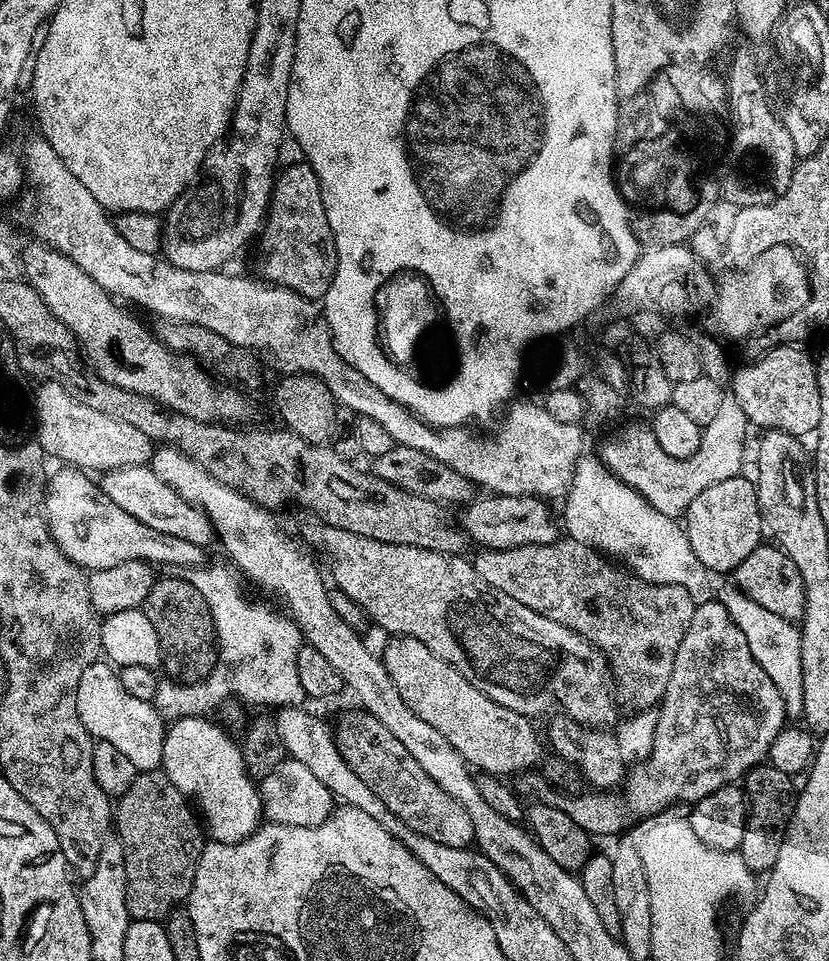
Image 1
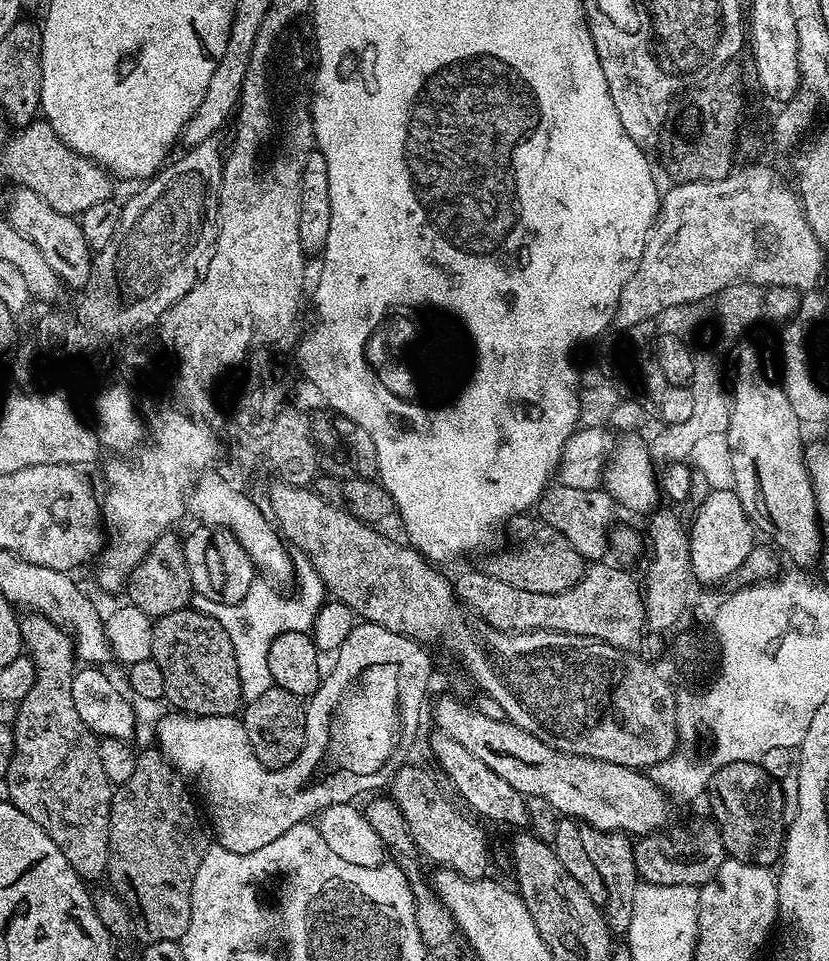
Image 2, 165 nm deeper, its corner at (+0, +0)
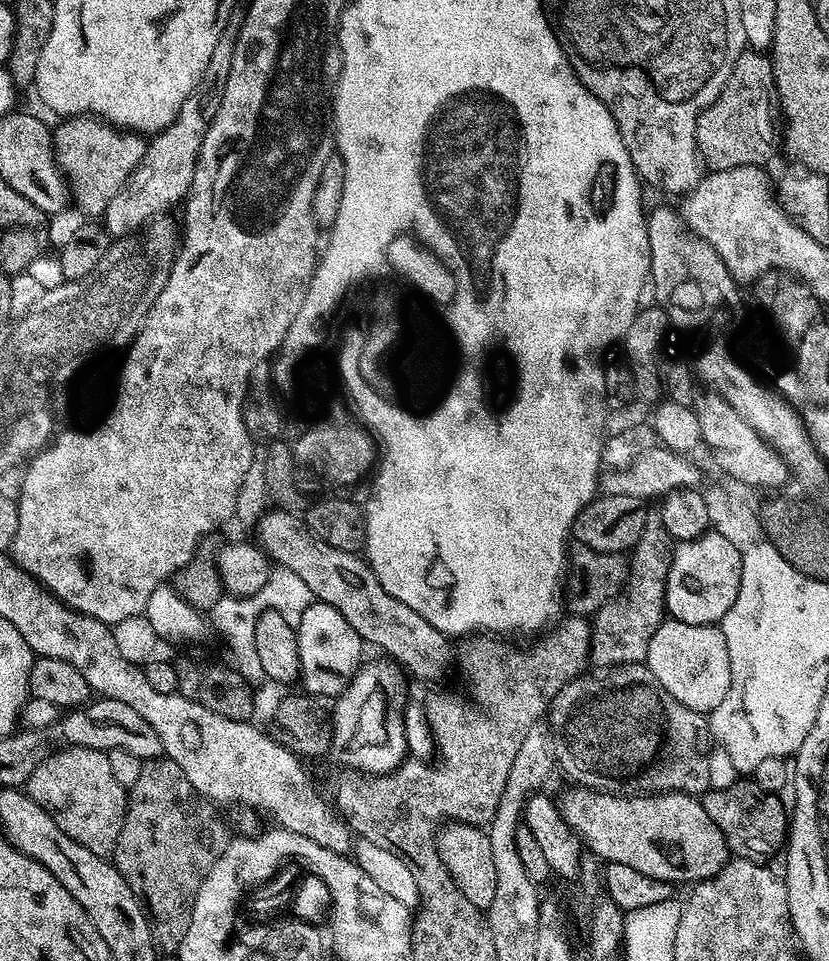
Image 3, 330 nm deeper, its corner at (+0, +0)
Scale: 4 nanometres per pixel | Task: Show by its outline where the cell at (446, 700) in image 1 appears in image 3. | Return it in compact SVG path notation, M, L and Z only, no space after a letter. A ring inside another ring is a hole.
M572 786L564 797L559 797L558 803L566 822L575 829L587 849L589 846L593 852L591 855L601 861L630 866L635 872L668 881L675 886L695 886L701 880L714 878L728 865L730 853L726 838L722 830L714 826L710 814L706 814L703 803L695 796L687 796L681 792L626 796L615 792L598 792L595 788Z

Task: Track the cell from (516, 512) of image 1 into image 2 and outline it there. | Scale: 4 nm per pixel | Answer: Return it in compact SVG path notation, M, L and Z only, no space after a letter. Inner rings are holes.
M556 482L540 495L539 508L539 519L544 520L546 526L554 526L554 530L558 530L558 534L562 534L562 538L566 538L566 542L570 542L570 546L574 546L574 550L578 550L585 561L600 562L607 557L604 555L609 555L610 533L617 523L618 505L603 487L574 490L574 486Z

